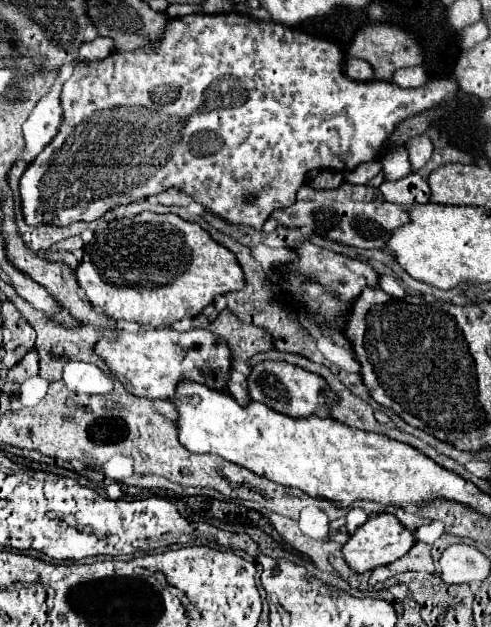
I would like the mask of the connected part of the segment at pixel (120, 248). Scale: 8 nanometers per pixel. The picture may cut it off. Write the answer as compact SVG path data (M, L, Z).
M140 213L132 219L118 219L118 221L110 221L108 227L104 231L98 231L94 233L92 241L84 247L84 257L76 269L76 281L80 285L80 289L84 291L86 299L102 309L110 319L114 321L134 321L134 323L140 323L140 325L148 325L148 327L170 327L174 321L180 321L184 317L196 317L198 313L202 313L204 307L212 305L214 297L216 295L224 295L224 293L230 293L230 291L238 291L244 287L244 277L242 277L242 269L234 257L232 251L224 249L222 245L218 245L216 241L212 241L212 237L198 225L198 223L190 223L190 221L184 221L182 217L178 217L176 213L166 213L166 215L156 215L156 213Z

